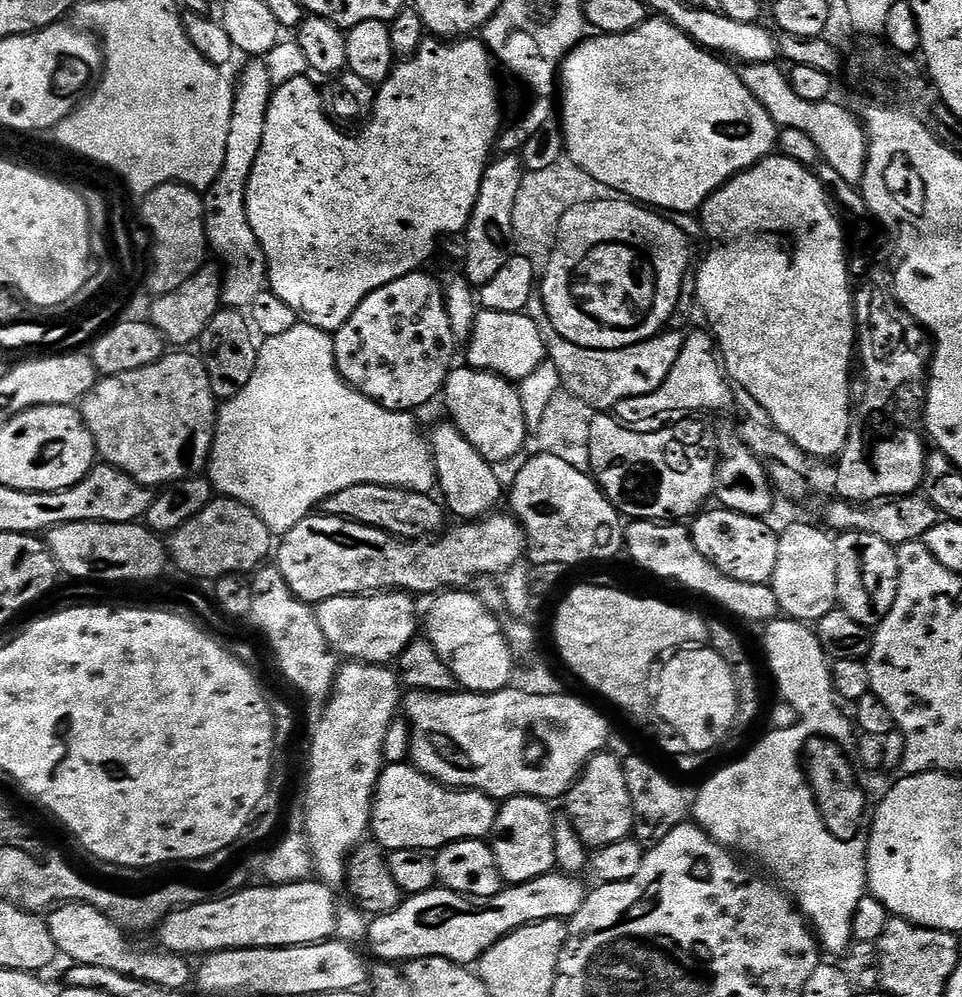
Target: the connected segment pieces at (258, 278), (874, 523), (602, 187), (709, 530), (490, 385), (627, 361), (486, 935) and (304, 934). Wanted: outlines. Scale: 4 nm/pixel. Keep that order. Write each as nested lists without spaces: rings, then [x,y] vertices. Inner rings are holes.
[[[256,58],[244,68],[240,84],[234,88],[234,106],[230,118],[230,135],[226,138],[226,158],[218,178],[203,193],[204,238],[207,247],[217,256],[224,278],[224,304],[230,308],[251,309],[254,298],[266,290],[268,263],[260,249],[258,238],[250,226],[246,214],[246,190],[250,182],[250,170],[262,150],[262,134],[266,134],[266,116],[272,101],[274,85],[270,70],[263,59]]]
[[[913,494],[897,496],[895,500],[876,502],[871,506],[861,506],[851,500],[832,498],[832,501],[824,508],[825,522],[823,523],[836,534],[865,532],[882,538],[887,544],[899,546],[915,540],[923,541],[925,534],[934,530],[934,526],[940,523],[941,519],[940,511],[936,509],[927,495]]]
[[[561,158],[554,162],[554,166],[546,170],[525,171],[522,178],[522,186],[518,189],[518,199],[514,201],[514,222],[512,223],[512,243],[511,247],[521,256],[535,262],[537,265],[547,265],[548,257],[551,256],[556,242],[556,232],[560,228],[562,218],[574,206],[582,206],[580,200],[585,202],[610,202],[606,182],[598,182],[598,178],[590,178],[586,170],[582,170],[575,162],[567,158]]]
[[[716,506],[713,512],[708,511],[701,511],[690,524],[692,541],[694,546],[698,546],[698,554],[702,554],[706,562],[714,562],[722,574],[738,582],[769,583],[774,566],[778,566],[780,538],[777,529],[772,529],[767,519],[738,514],[723,506]]]
[[[467,366],[453,367],[444,383],[443,400],[451,423],[462,430],[478,454],[493,466],[514,459],[530,440],[528,420],[524,417],[525,397],[520,395],[517,385],[504,376]]]
[[[534,294],[526,311],[542,334],[547,359],[554,366],[558,366],[561,385],[568,393],[588,403],[595,410],[615,410],[618,402],[658,390],[662,382],[666,382],[670,370],[674,370],[674,362],[678,362],[678,354],[682,354],[686,339],[685,333],[665,330],[634,346],[594,350],[562,338],[562,334],[552,328],[543,295]]]
[[[553,870],[530,882],[506,886],[490,898],[463,896],[443,886],[425,892],[414,892],[407,898],[401,899],[394,911],[375,917],[369,923],[366,944],[368,948],[372,947],[374,954],[372,956],[377,961],[407,962],[418,958],[446,958],[455,964],[472,966],[486,954],[486,950],[490,950],[490,946],[494,946],[514,930],[543,920],[567,921],[574,914],[578,914],[589,893],[589,889],[584,888],[582,881],[580,876],[568,876],[565,872]]]
[[[309,878],[301,884],[273,884],[264,888],[245,886],[239,890],[229,891],[229,896],[220,896],[217,900],[205,898],[199,904],[189,904],[183,910],[171,913],[159,925],[159,947],[166,952],[200,952],[211,954],[227,948],[285,948],[299,944],[321,944],[336,934],[336,914],[338,903],[329,885],[316,878]]]

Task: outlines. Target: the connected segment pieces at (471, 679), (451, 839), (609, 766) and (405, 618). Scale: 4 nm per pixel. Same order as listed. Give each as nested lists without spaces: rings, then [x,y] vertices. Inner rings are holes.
[[[444,590],[433,600],[436,601],[428,608],[426,639],[434,642],[434,650],[438,650],[438,654],[442,654],[442,662],[446,662],[446,666],[450,666],[457,685],[461,689],[477,694],[500,692],[503,688],[509,687],[513,683],[514,657],[508,640],[504,637],[504,626],[498,619],[497,613],[491,612],[468,590]]]
[[[408,762],[388,764],[378,778],[372,799],[370,832],[375,843],[388,852],[415,848],[439,850],[459,840],[491,837],[497,811],[497,801],[485,792],[449,788]]]
[[[603,750],[592,756],[580,773],[576,783],[566,795],[566,813],[574,830],[589,849],[610,846],[610,842],[622,842],[633,835],[634,810],[630,802],[630,790],[626,790],[626,774],[623,759],[611,750]]]
[[[374,592],[363,596],[339,596],[315,605],[322,634],[341,657],[366,664],[391,665],[399,661],[402,650],[417,639],[416,604],[407,592]]]

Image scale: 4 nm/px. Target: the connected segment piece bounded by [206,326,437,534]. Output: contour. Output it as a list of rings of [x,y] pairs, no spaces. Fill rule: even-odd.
[[[297,326],[286,330],[286,334],[269,336],[263,343],[259,345],[256,353],[254,378],[250,378],[250,382],[246,382],[246,386],[234,398],[223,401],[216,413],[216,435],[212,438],[212,454],[208,457],[206,475],[213,489],[221,497],[245,504],[247,508],[254,510],[254,514],[258,514],[258,518],[262,518],[262,522],[266,522],[266,526],[273,534],[283,534],[294,530],[294,526],[298,526],[298,522],[313,515],[319,509],[320,503],[330,498],[330,494],[338,494],[338,490],[346,490],[346,486],[389,484],[395,488],[409,488],[415,492],[426,493],[431,493],[437,487],[436,462],[432,459],[429,441],[425,437],[424,440],[420,437],[420,428],[415,420],[417,417],[410,412],[386,410],[378,406],[378,402],[366,398],[358,389],[353,388],[344,379],[336,363],[332,336],[329,333],[317,328]]]

